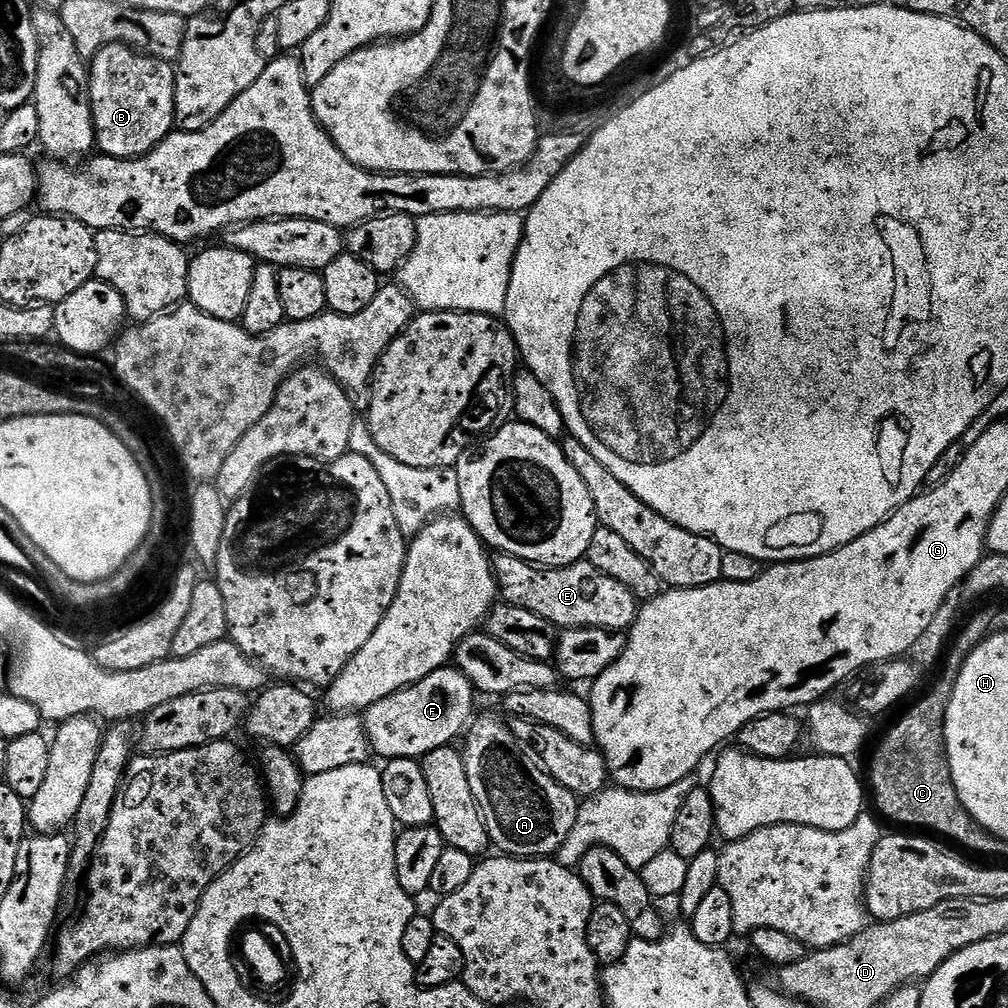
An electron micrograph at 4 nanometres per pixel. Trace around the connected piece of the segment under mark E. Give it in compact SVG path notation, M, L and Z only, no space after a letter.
M492 556L492 572L496 576L498 596L503 603L522 606L546 618L557 629L606 628L613 634L623 633L636 620L638 601L622 582L614 582L602 570L594 570L587 559L565 568L541 568L517 556Z

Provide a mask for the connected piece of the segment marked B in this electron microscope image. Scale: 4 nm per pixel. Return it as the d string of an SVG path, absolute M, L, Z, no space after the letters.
M129 44L102 46L88 69L96 148L119 160L133 160L157 148L176 128L175 89L176 69L169 61L146 56Z

